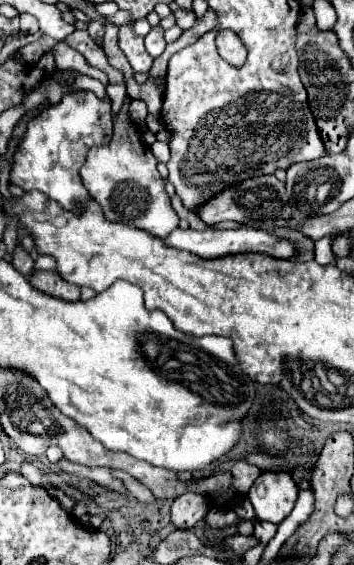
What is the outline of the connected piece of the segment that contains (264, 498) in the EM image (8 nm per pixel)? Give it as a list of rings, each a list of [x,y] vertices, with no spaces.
[[[265,471],[257,477],[247,497],[253,503],[255,515],[261,521],[271,521],[279,525],[295,507],[299,487],[295,485],[291,473]]]

